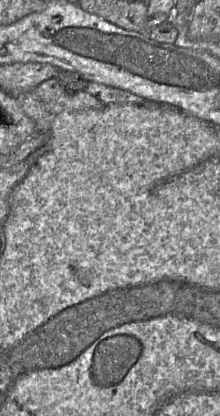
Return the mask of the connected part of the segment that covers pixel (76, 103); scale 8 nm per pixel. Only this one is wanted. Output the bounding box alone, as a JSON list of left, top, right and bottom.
[34,77,104,115]

